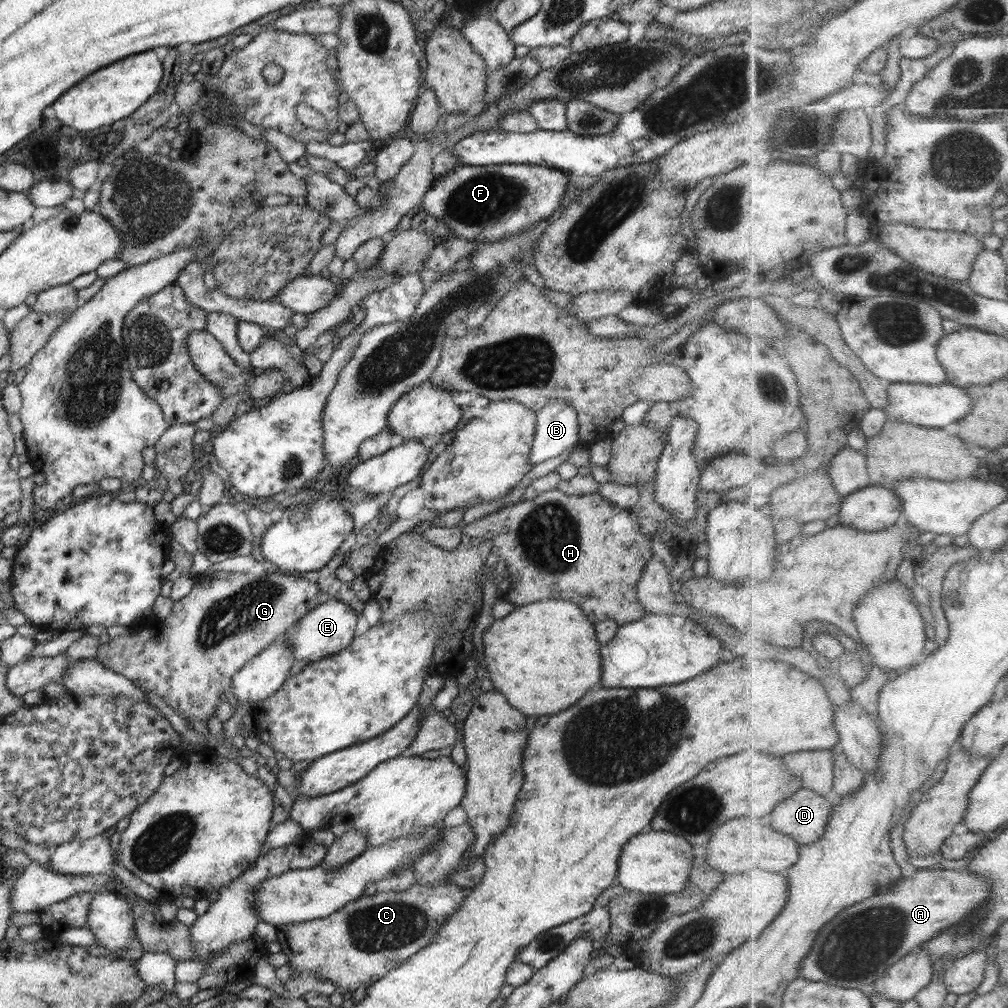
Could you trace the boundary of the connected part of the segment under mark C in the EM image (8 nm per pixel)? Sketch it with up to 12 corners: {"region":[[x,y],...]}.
{"region":[[467,890],[378,891],[277,927],[348,996],[428,946]]}

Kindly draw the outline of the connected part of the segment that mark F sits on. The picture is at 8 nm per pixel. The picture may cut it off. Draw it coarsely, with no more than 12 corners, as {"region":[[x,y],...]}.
{"region":[[537,165],[456,166],[424,212],[500,242],[558,209],[570,183]]}

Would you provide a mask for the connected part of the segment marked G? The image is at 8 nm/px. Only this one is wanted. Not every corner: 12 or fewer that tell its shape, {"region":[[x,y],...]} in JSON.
{"region":[[192,575],[96,662],[207,724],[318,606],[303,575]]}

